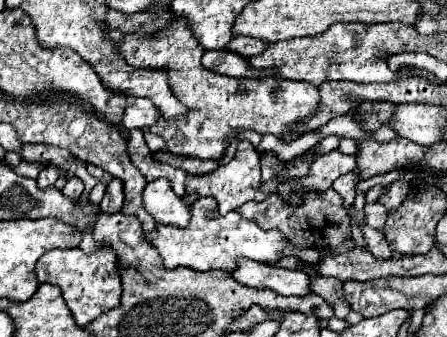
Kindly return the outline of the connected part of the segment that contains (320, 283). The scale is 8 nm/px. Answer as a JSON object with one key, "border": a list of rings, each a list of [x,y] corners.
{"border":[[[325,276],[311,278],[311,292],[325,298],[331,306],[337,306],[337,312],[335,312],[337,318],[345,318],[351,312],[351,306],[343,294],[343,282],[341,280],[325,278]]]}

